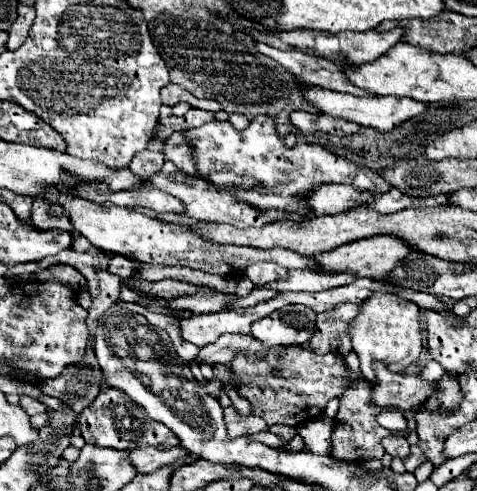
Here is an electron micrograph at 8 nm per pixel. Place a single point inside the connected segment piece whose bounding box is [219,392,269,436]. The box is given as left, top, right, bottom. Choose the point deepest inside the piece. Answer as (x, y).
(237, 425)

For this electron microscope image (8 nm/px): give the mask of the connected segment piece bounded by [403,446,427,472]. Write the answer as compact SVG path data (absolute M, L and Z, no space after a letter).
M411 446L411 456L407 456L407 458L403 460L407 472L413 472L413 470L419 468L423 462L427 462L427 456L421 452L419 446Z

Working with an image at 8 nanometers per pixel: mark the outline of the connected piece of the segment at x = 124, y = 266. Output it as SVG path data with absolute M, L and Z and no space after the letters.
M117 256L113 262L109 262L109 272L117 274L121 280L129 280L133 276L131 264L127 264L127 260L123 260L121 256Z

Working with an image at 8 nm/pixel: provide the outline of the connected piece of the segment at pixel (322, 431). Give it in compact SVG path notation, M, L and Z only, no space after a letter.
M323 414L323 418L311 418L311 420L305 420L303 424L295 426L297 434L305 440L307 450L311 450L313 454L321 454L321 456L329 454L331 428L333 428L333 420L325 414Z

